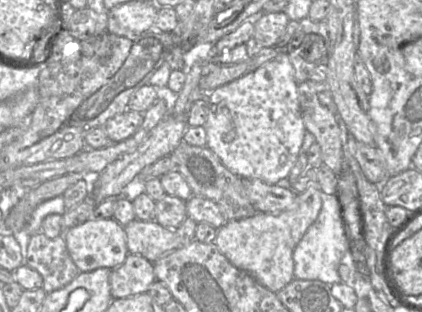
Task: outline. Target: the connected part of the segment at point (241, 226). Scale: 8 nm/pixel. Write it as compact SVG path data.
M317 180L315 185L297 194L295 201L281 212L257 212L252 217L226 222L218 229L213 242L236 268L276 293L295 278L293 251L317 219L321 207L322 191Z

